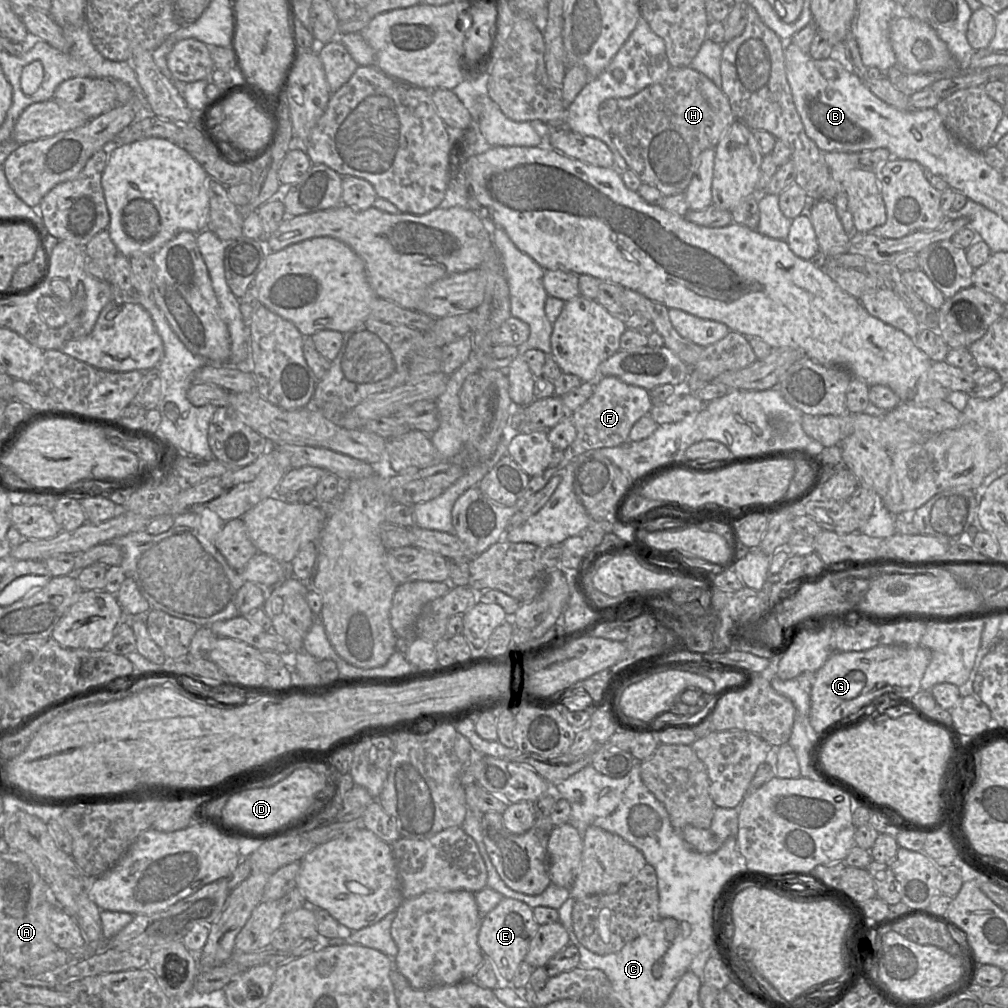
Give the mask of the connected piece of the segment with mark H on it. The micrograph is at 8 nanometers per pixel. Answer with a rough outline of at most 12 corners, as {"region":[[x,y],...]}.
{"region":[[688,67],[599,121],[642,183],[684,193],[736,117]]}

